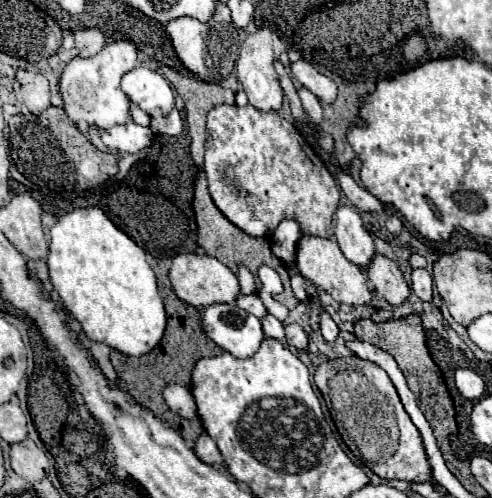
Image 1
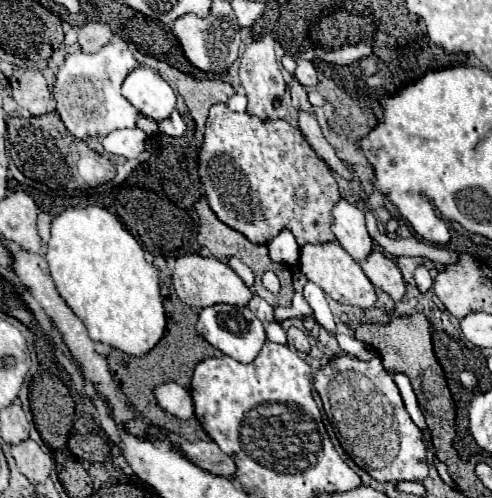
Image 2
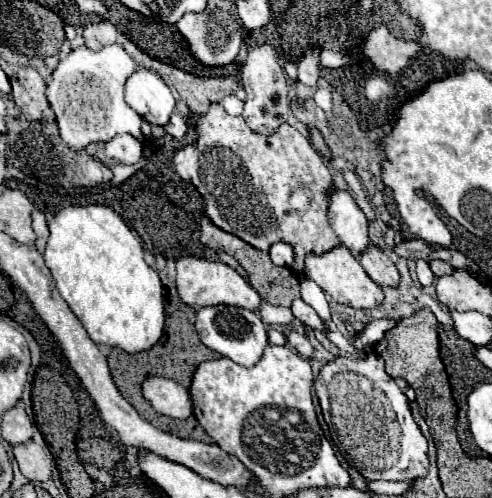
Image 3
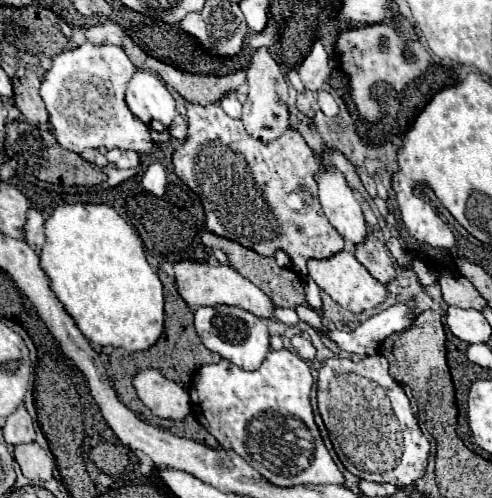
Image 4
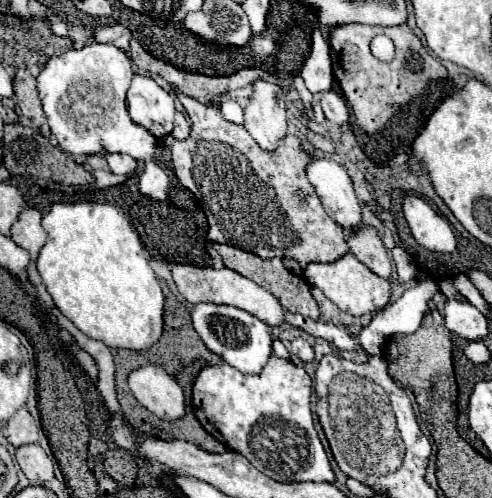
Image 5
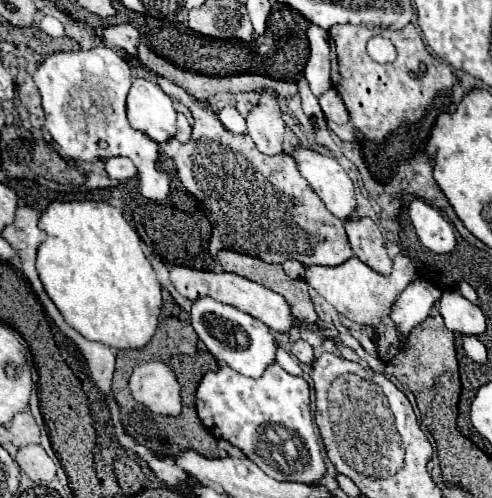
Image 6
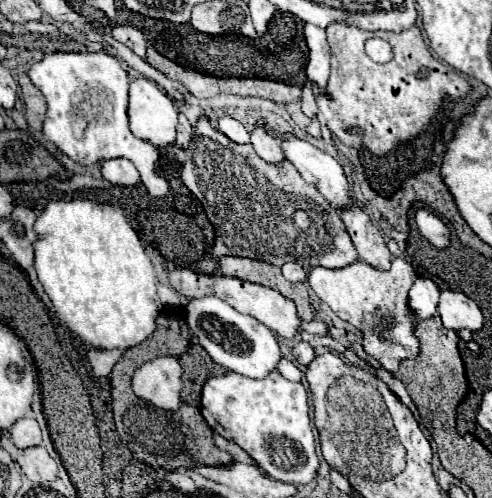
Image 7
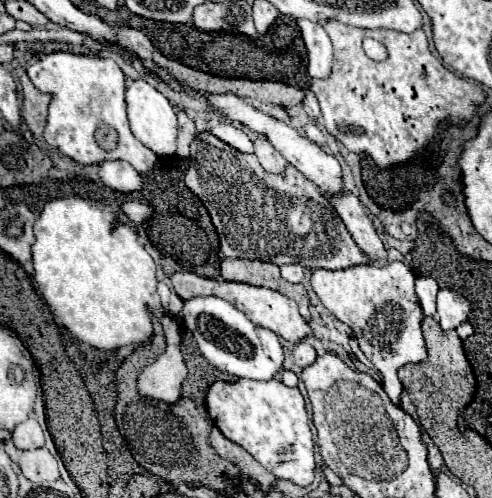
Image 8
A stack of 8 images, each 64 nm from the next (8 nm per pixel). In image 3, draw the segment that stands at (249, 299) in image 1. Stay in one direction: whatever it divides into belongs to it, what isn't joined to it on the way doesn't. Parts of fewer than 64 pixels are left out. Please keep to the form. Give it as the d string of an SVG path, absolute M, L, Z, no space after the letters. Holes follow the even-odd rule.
M262 302L258 314L264 320L264 324L292 324L294 322L294 314L290 308L272 306L268 302Z

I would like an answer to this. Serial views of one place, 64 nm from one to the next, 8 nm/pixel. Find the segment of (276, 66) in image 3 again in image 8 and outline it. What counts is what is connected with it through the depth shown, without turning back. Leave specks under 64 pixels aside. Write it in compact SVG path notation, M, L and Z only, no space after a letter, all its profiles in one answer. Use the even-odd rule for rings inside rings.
M256 138L256 142L254 142L254 148L256 148L256 156L258 156L258 160L260 160L260 164L262 164L262 168L266 170L266 172L272 172L272 174L282 174L284 170L286 170L286 166L288 166L288 162L284 160L284 156L280 156L280 152L276 152L274 148L272 148L272 144L266 140L266 138Z

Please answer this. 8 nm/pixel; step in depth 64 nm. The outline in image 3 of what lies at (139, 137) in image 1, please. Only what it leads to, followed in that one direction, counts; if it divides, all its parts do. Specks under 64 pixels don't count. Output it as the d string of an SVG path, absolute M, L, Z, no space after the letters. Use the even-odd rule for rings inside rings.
M124 134L110 140L104 146L104 152L108 158L118 160L120 164L136 164L142 158L142 144L136 138Z

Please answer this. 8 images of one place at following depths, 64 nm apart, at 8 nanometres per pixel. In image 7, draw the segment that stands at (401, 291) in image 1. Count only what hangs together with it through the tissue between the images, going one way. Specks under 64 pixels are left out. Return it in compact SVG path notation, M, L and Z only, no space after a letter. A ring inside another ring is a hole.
M356 204L346 206L340 210L342 222L346 224L346 230L358 250L358 256L362 262L388 270L390 268L390 252L386 248L386 242L380 234L380 230L372 224L370 216Z

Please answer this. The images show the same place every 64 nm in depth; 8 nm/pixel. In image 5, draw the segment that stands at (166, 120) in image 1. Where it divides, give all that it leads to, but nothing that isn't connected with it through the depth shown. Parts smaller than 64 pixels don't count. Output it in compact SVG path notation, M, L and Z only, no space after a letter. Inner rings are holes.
M178 112L178 114L176 114L176 126L174 126L172 136L178 138L178 140L186 140L186 138L188 138L188 132L190 132L190 124L188 124L188 120Z

